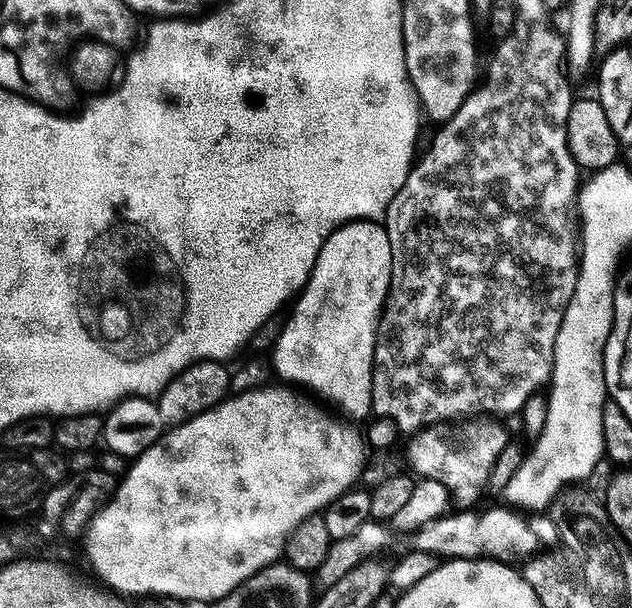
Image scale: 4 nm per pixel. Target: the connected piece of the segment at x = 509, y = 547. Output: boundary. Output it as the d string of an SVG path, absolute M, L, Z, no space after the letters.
M493 506L482 514L476 514L478 511L470 508L431 520L408 535L410 542L408 545L414 550L427 552L441 560L455 558L505 560L515 557L516 554L532 555L538 549L537 538L533 535L532 528L520 518L522 515L516 509L505 506Z

